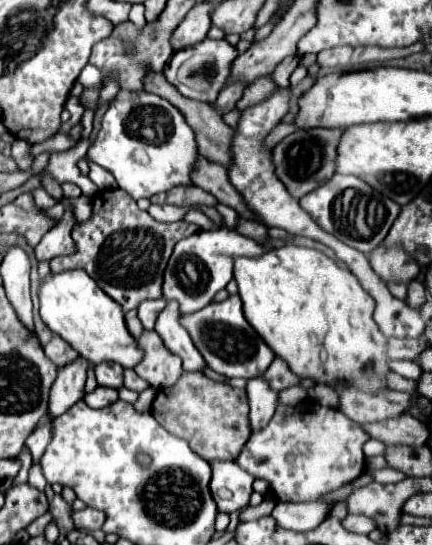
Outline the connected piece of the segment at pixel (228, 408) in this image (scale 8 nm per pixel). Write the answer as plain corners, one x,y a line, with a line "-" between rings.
183,371
173,387
159,389
151,413
167,431
185,439
189,447
205,461
233,461
239,457
239,451
251,435
245,389
211,381
199,371

